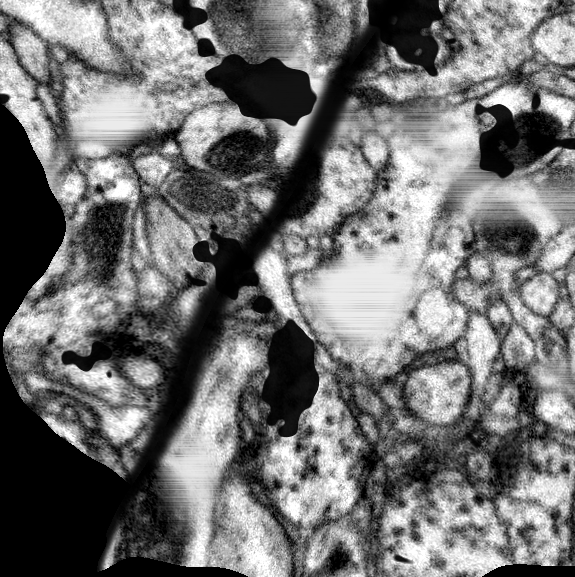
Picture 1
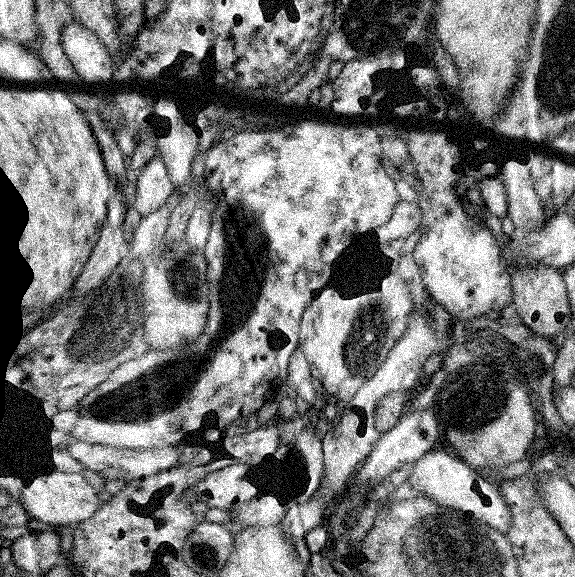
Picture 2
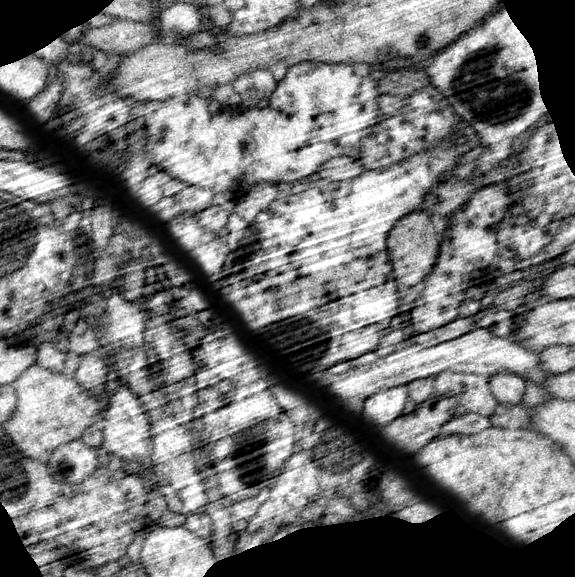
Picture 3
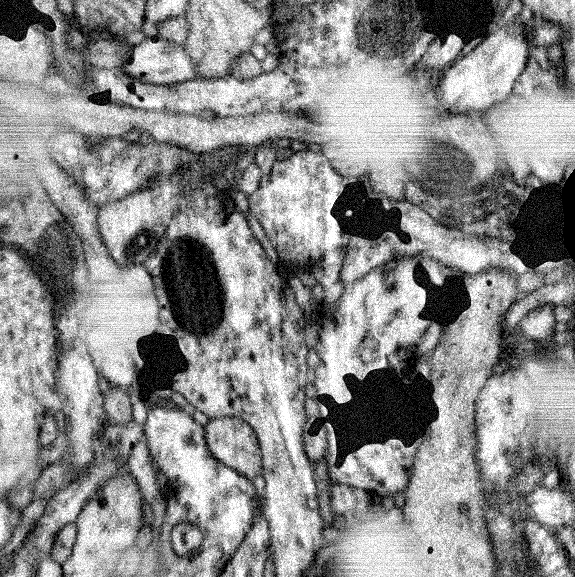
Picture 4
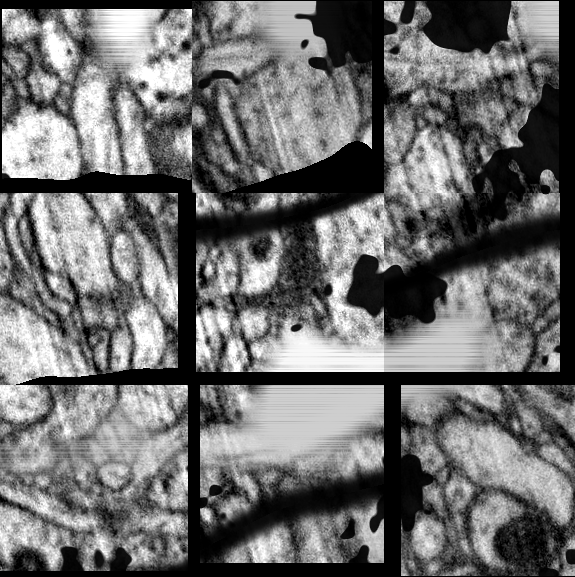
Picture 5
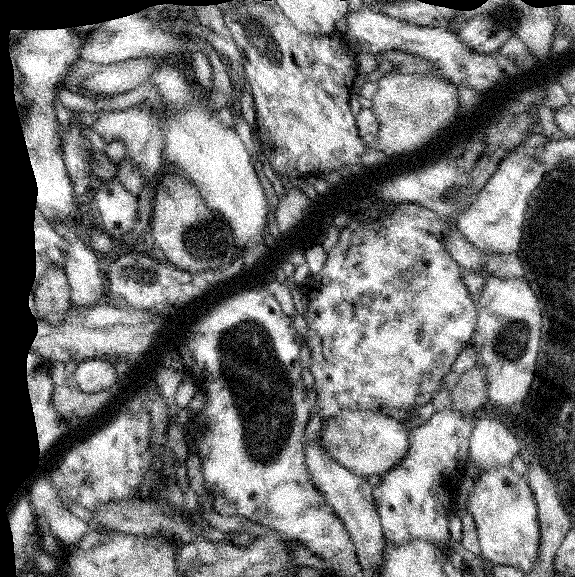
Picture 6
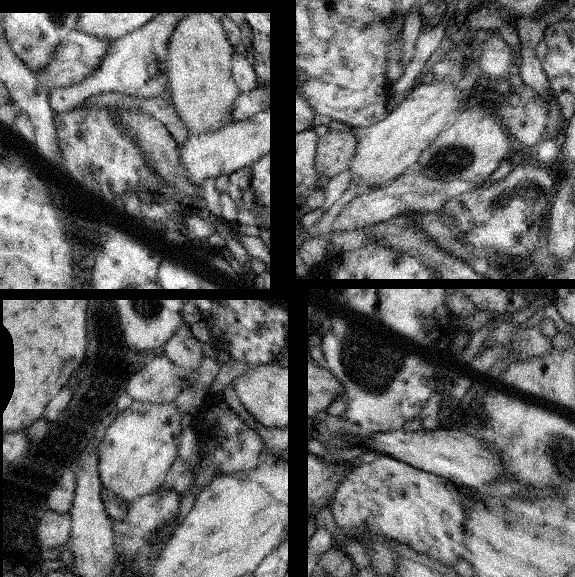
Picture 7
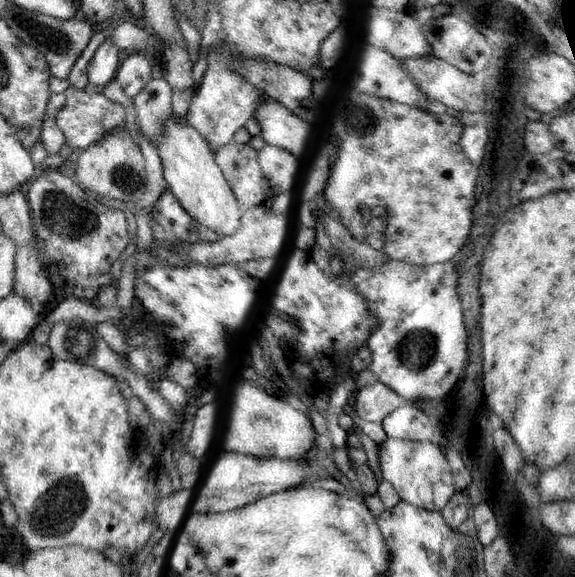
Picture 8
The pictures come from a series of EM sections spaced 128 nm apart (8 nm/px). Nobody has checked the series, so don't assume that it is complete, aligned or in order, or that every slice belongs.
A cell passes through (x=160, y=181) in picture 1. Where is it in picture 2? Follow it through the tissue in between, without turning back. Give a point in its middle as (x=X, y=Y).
(x=571, y=409)

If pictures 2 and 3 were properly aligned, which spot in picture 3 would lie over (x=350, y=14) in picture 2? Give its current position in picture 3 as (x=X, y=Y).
(x=518, y=108)

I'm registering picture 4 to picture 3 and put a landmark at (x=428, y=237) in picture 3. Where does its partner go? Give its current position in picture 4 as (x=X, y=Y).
(x=230, y=459)

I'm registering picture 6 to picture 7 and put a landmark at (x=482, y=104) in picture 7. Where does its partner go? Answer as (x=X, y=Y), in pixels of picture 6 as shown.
(x=172, y=177)

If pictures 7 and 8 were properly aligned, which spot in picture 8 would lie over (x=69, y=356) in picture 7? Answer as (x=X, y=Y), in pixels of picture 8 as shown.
(x=499, y=387)

